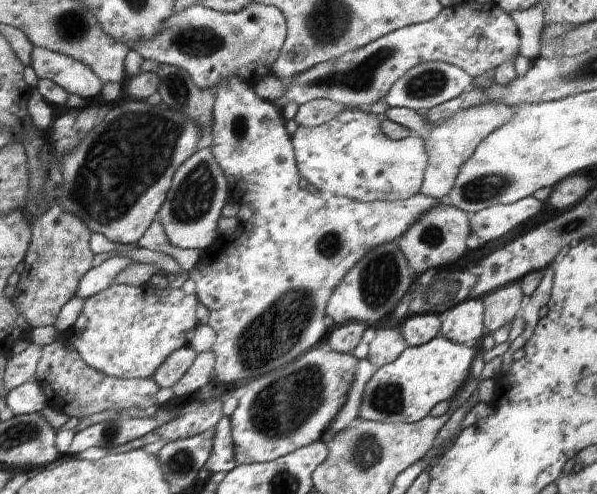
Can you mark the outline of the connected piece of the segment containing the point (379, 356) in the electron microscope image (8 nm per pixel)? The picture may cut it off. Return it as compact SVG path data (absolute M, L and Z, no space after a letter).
M380 327L376 331L376 337L369 343L368 361L372 363L375 370L380 369L392 363L407 346L399 330Z

